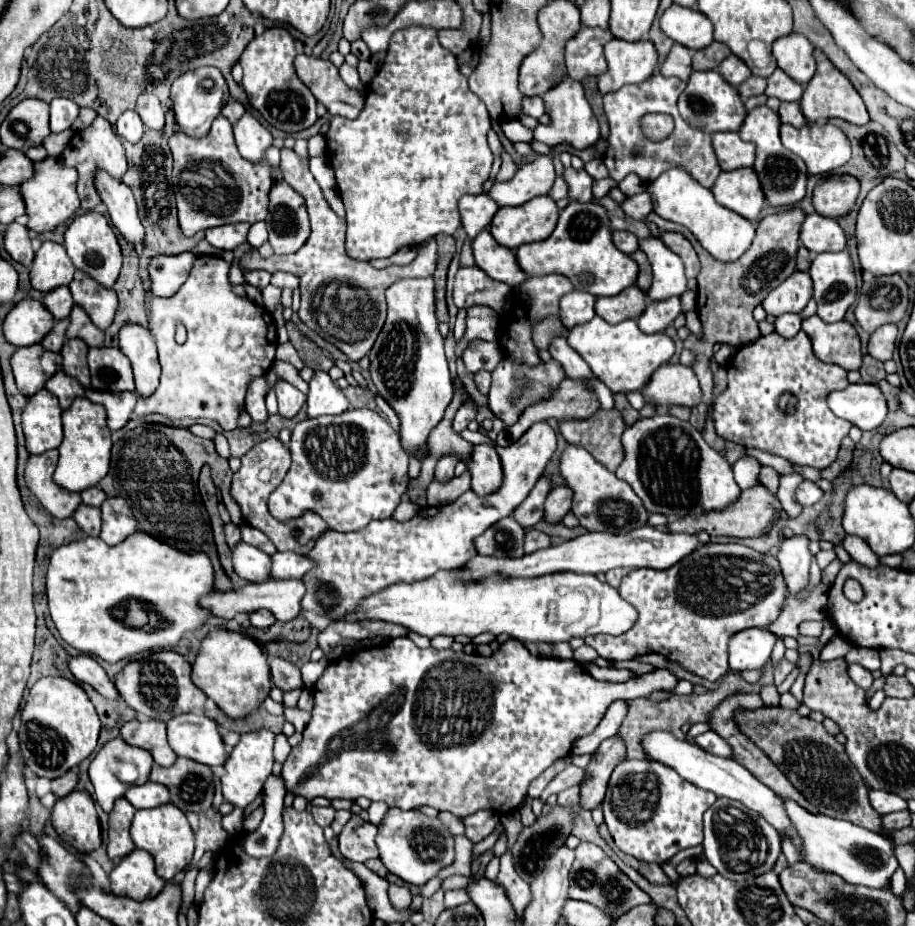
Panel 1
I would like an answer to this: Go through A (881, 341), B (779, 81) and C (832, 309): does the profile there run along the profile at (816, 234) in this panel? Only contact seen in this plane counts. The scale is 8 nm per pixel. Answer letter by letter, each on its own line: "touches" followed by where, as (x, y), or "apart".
A: apart
B: apart
C: touches (830, 251)

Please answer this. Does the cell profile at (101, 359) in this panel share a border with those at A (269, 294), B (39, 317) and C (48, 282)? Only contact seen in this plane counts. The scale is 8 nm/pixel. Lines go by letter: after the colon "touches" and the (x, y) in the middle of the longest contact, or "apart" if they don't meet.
A: apart
B: apart
C: apart

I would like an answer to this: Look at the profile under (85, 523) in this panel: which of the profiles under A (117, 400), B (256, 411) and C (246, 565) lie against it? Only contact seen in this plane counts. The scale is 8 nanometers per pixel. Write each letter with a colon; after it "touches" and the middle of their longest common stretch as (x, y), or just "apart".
A: apart
B: apart
C: apart

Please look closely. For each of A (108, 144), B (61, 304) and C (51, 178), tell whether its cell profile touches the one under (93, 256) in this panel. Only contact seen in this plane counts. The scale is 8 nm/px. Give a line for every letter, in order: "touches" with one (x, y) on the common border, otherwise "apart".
A: touches (88, 211)
B: apart
C: touches (74, 215)

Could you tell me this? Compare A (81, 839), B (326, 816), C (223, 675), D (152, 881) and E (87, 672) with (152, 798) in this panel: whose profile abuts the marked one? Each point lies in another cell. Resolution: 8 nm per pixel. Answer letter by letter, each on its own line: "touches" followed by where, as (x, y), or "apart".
A: apart
B: apart
C: apart
D: apart
E: apart

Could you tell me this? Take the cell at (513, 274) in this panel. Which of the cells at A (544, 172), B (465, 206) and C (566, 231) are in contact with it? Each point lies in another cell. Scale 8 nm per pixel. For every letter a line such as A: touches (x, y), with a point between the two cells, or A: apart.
A: apart
B: touches (479, 231)
C: touches (520, 266)

